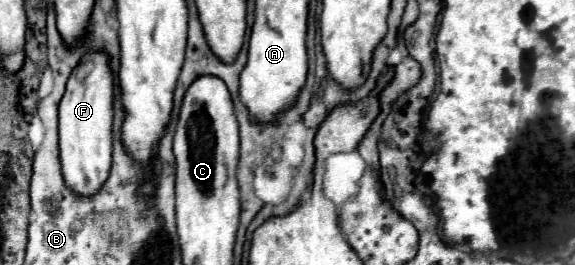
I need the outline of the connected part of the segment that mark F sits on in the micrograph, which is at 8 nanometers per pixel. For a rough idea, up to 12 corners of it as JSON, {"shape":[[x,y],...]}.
{"shape":[[87,54],[59,104],[67,188],[93,196],[111,170],[113,74]]}

